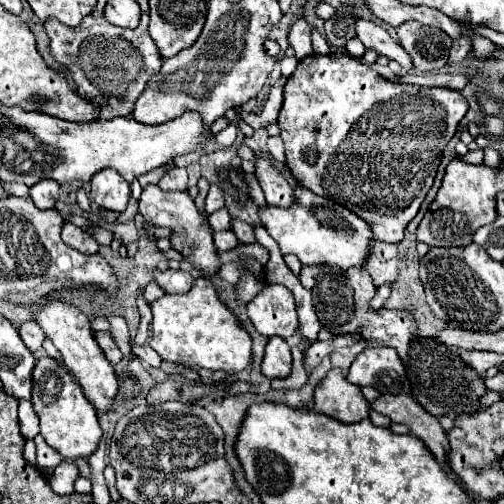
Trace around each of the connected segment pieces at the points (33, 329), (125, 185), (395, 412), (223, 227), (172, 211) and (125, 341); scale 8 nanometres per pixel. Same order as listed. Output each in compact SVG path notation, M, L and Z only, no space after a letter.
M27 322L19 328L19 334L21 334L21 340L25 342L25 346L31 350L34 354L36 352L42 352L42 343L43 343L43 330L39 324L35 322Z
M105 168L105 170L99 170L91 178L91 194L89 196L101 208L125 212L129 196L131 196L131 188L129 188L129 182L117 174L117 170Z
M403 394L403 396L381 396L377 402L371 404L373 410L385 414L391 418L391 422L399 422L409 426L411 434L421 438L425 442L425 446L433 452L433 456L437 458L437 462L445 468L445 472L449 472L449 476L457 482L463 484L449 468L447 464L447 456L449 456L449 440L439 424L439 420L431 414L427 414L411 396Z
M223 207L209 216L209 224L214 231L227 231L231 226L231 215L226 207Z
M149 184L143 188L141 200L139 200L139 212L141 216L155 226L169 226L173 230L171 236L171 246L185 254L185 258L189 260L189 264L193 264L199 272L213 276L219 270L219 260L217 260L217 250L213 246L213 236L211 236L211 228L209 224L203 226L203 218L199 216L195 202L191 200L191 196L187 192L165 192L155 184Z
M109 316L109 324L111 324L113 340L119 346L123 358L133 360L133 352L131 352L131 346L129 346L129 330L127 330L125 320L121 316Z

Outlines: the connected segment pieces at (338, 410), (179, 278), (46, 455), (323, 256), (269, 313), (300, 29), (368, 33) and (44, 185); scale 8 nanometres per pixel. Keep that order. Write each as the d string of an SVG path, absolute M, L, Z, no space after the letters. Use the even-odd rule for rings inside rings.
M339 368L331 370L323 378L323 382L319 382L319 386L315 388L315 410L323 412L339 422L345 422L345 424L353 424L353 422L361 422L361 420L369 418L369 402L361 394L361 388L347 382L347 378L343 376L343 372Z
M153 268L151 280L157 282L163 288L163 292L167 292L167 294L183 294L191 288L193 276L183 270L165 270L163 272L159 268Z
M38 434L34 438L34 442L36 443L36 449L37 449L37 463L38 467L40 468L55 468L57 465L59 465L63 458L62 456L54 449L49 447L44 438L41 436L41 434Z
M297 186L295 206L291 206L291 210L279 210L275 206L267 206L265 210L259 210L259 214L263 226L275 238L281 252L295 254L305 266L329 264L341 270L349 270L353 266L365 268L367 264L373 242L371 226L355 212L347 210L341 204L335 204L331 198L311 194L307 188Z
M267 284L251 306L247 306L247 314L257 332L269 338L289 338L299 328L293 294L285 286Z
M301 16L289 32L289 44L295 50L295 56L301 60L305 56L311 54L311 26L307 24L307 20ZM301 52L301 54L299 54ZM307 52L307 54L305 54Z
M359 20L357 38L363 42L363 46L367 50L373 50L379 56L385 56L389 60L397 60L405 70L411 68L411 58L407 58L407 52L397 42L393 42L393 38L387 34L387 30L379 28L377 24L373 24L369 20Z
M55 180L37 182L35 186L31 186L29 194L31 194L31 200L35 202L35 206L39 210L55 208L55 202L59 198L59 182L55 182Z

